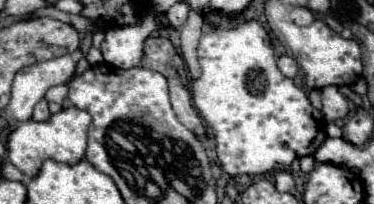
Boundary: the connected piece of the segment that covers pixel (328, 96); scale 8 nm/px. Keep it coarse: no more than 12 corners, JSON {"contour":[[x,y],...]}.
{"contour":[[336,86],[322,88],[326,120],[346,118],[348,100]]}

